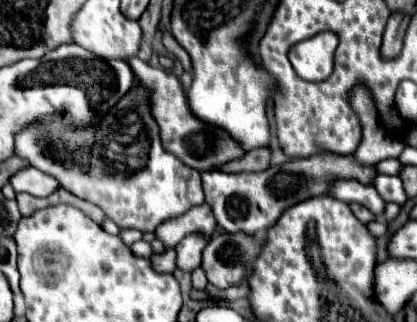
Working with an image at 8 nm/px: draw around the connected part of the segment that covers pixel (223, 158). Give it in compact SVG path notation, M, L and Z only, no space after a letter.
M130 58L128 64L132 66L138 82L144 82L144 86L148 86L152 90L152 114L154 114L156 122L160 124L160 136L162 136L164 148L168 152L172 150L172 154L176 154L182 162L186 162L188 166L202 170L202 172L214 170L216 166L228 164L246 154L242 144L238 140L234 140L226 130L206 124L192 114L192 110L188 106L188 98L186 98L186 90L182 88L180 80L174 74L168 74L160 68L152 68L150 64L142 62L140 58Z

